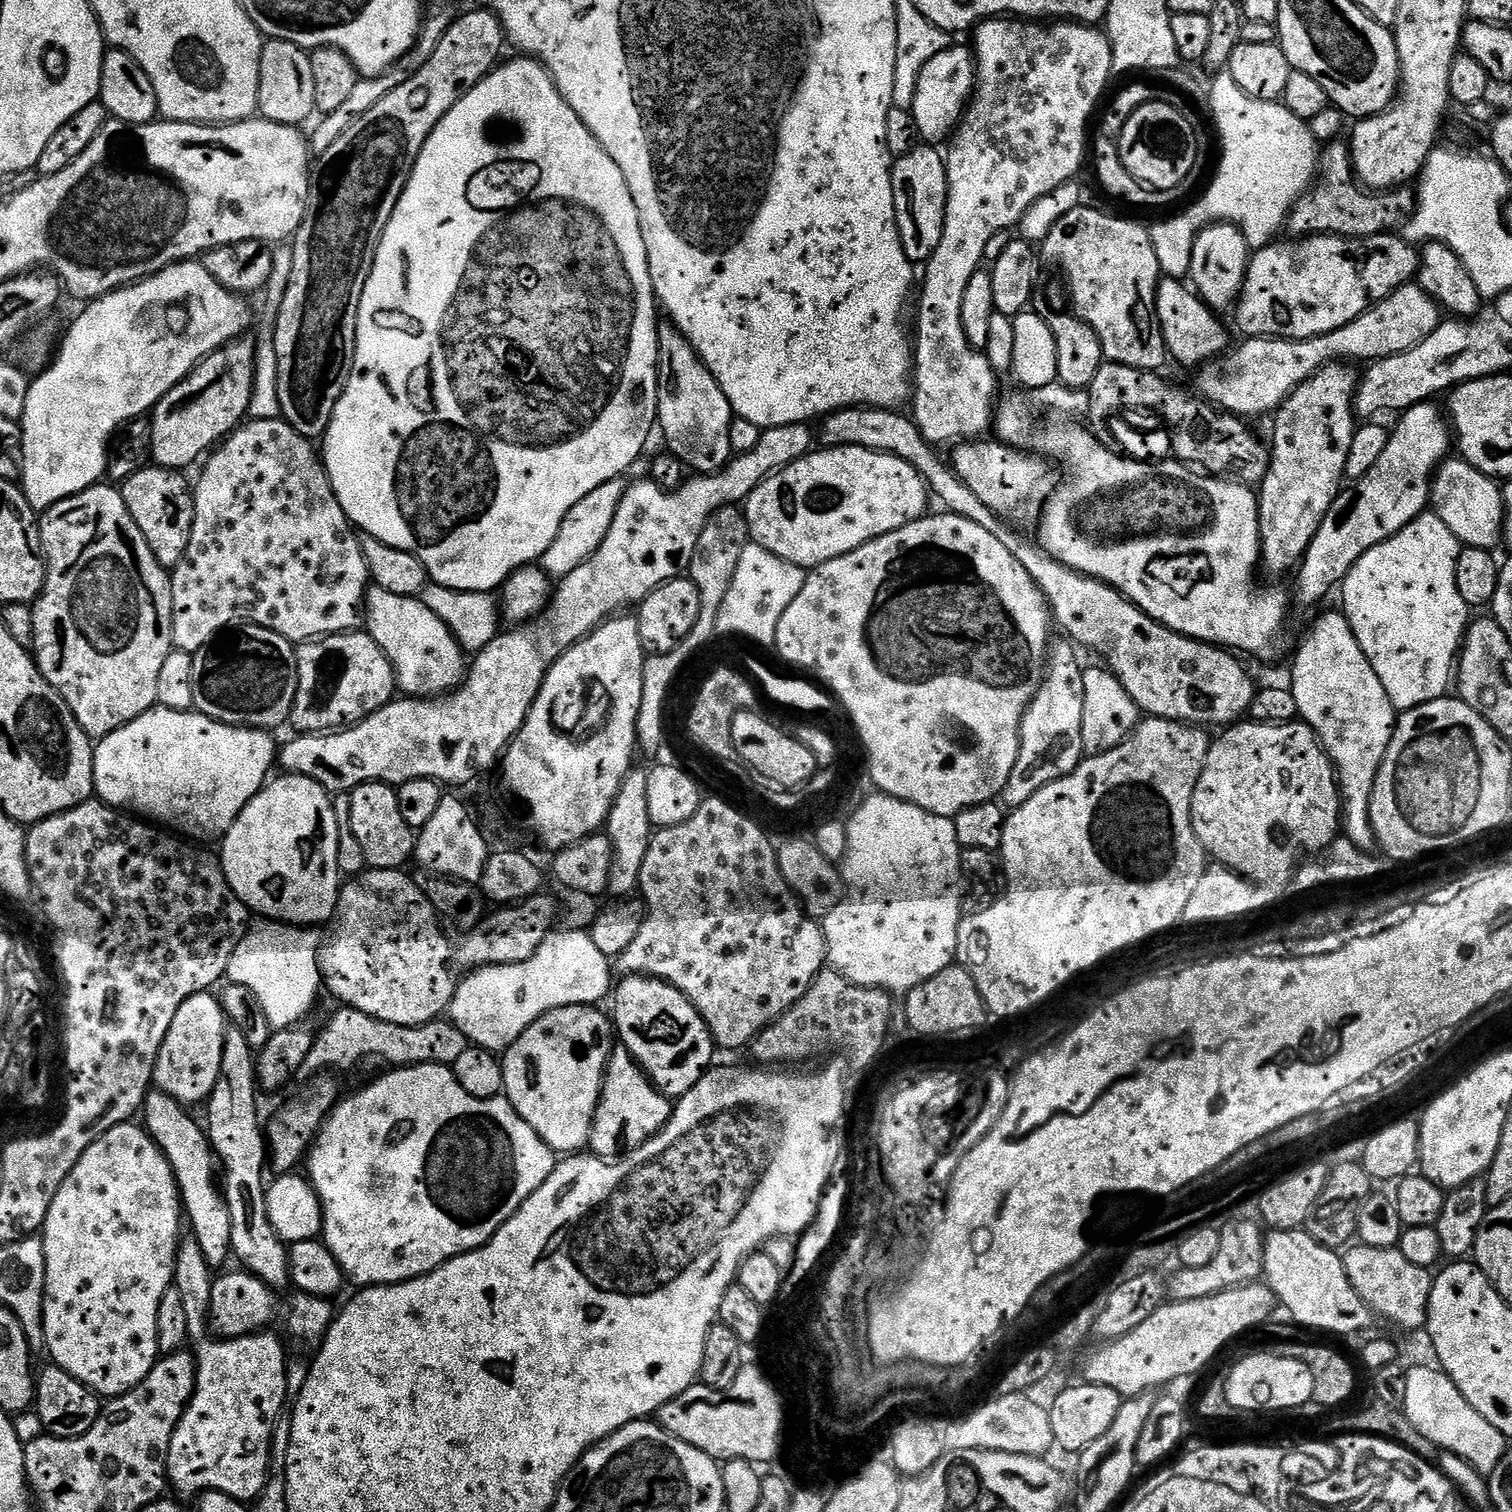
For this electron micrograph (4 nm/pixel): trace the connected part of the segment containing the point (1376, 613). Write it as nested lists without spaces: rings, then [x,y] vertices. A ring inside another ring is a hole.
[[[1425,510],[1421,516],[1414,518],[1414,522],[1410,522],[1402,530],[1398,530],[1398,534],[1394,534],[1389,540],[1370,550],[1366,550],[1366,554],[1362,554],[1358,558],[1358,562],[1352,565],[1348,575],[1342,581],[1342,589],[1344,588],[1343,614],[1350,622],[1354,638],[1358,638],[1358,646],[1362,646],[1363,653],[1372,664],[1374,672],[1378,674],[1382,686],[1386,686],[1386,694],[1397,710],[1407,710],[1414,706],[1422,706],[1431,700],[1441,699],[1447,693],[1444,691],[1450,688],[1450,681],[1454,676],[1454,657],[1457,655],[1458,645],[1463,641],[1464,630],[1470,623],[1470,609],[1468,603],[1462,598],[1462,594],[1458,594],[1458,582],[1456,581],[1456,560],[1460,556],[1461,547],[1460,540],[1454,538],[1454,534],[1450,534],[1450,526],[1446,526],[1446,522],[1442,522],[1442,518],[1438,518],[1435,512]]]

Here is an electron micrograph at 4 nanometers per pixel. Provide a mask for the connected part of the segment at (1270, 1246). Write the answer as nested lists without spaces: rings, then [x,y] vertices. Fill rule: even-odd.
[[[1306,1230],[1295,1232],[1269,1231],[1264,1241],[1264,1275],[1269,1290],[1274,1293],[1281,1309],[1285,1308],[1304,1328],[1317,1328],[1320,1332],[1337,1332],[1340,1336],[1352,1336],[1364,1332],[1374,1321],[1374,1313],[1354,1290],[1344,1269],[1339,1251],[1319,1244]]]

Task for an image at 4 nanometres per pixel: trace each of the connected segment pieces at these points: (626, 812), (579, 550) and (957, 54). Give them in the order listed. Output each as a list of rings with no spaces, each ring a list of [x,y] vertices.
[[[629,774],[624,777],[624,784],[612,803],[612,809],[606,821],[606,835],[612,843],[612,865],[608,875],[607,895],[616,900],[625,899],[630,893],[637,891],[640,882],[642,862],[646,858],[646,850],[652,841],[654,825],[650,818],[650,810],[646,806],[646,779],[643,775]]]
[[[617,478],[598,486],[582,502],[578,502],[566,514],[554,542],[550,542],[550,550],[540,557],[538,564],[552,578],[569,576],[582,562],[586,562],[602,546],[602,538],[606,538],[606,530],[610,530],[610,522],[614,522],[614,514],[618,510],[618,502],[622,502],[622,494],[626,487],[623,479]]]
[[[949,46],[942,50],[942,54],[934,54],[934,58],[930,58],[926,66],[922,66],[922,74],[918,74],[918,86],[914,90],[914,102],[910,111],[918,126],[920,140],[925,145],[940,146],[944,139],[945,143],[953,135],[972,98],[976,64],[973,53],[965,48]]]

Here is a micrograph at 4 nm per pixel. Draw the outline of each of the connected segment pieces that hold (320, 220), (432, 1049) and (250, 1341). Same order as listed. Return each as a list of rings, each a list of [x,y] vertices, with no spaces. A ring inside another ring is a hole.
[[[487,10],[475,11],[465,16],[457,15],[422,70],[418,70],[414,78],[402,82],[402,86],[390,90],[386,98],[366,110],[366,114],[359,116],[327,150],[319,153],[316,168],[320,173],[316,181],[311,181],[304,221],[290,244],[294,270],[290,270],[290,286],[286,298],[282,298],[276,323],[280,415],[310,441],[319,441],[328,431],[334,406],[344,393],[356,353],[358,306],[368,281],[368,267],[374,262],[376,247],[412,176],[418,154],[441,118],[460,97],[497,67],[500,51],[506,48],[500,19]]]
[[[338,1008],[327,1022],[324,1030],[317,1033],[310,1054],[295,1074],[295,1081],[307,1083],[313,1076],[323,1070],[334,1068],[350,1068],[368,1056],[378,1056],[395,1067],[408,1067],[412,1064],[446,1064],[451,1066],[458,1060],[462,1051],[470,1046],[456,1026],[446,1020],[435,1020],[419,1027],[398,1026],[397,1023],[384,1023],[374,1016],[362,1014],[353,1008]]]
[[[260,1330],[252,1334],[256,1336],[244,1335],[221,1339],[220,1348],[208,1344],[201,1350],[200,1356],[198,1352],[198,1363],[194,1368],[196,1388],[174,1430],[166,1461],[167,1479],[171,1487],[173,1484],[180,1492],[201,1494],[221,1491],[243,1502],[252,1502],[264,1493],[264,1487],[268,1485],[272,1438],[277,1435],[276,1425],[281,1419],[284,1400],[289,1399],[290,1360],[284,1357],[284,1344],[272,1330]]]

